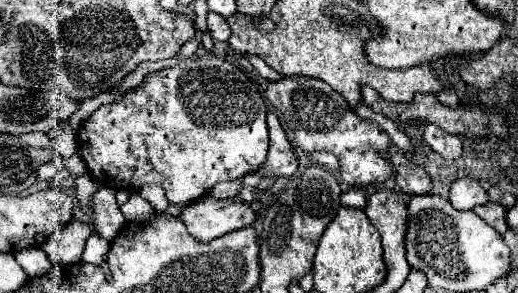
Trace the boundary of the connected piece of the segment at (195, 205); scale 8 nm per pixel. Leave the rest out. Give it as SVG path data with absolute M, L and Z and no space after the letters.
M202 196L182 208L180 220L196 240L210 242L212 238L252 226L256 212L240 198L216 200L212 196Z

